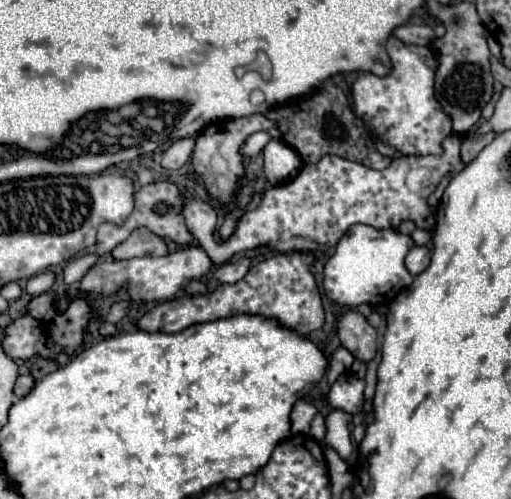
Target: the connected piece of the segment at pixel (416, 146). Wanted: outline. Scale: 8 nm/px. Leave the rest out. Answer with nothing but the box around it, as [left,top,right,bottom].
[353,36,453,156]

